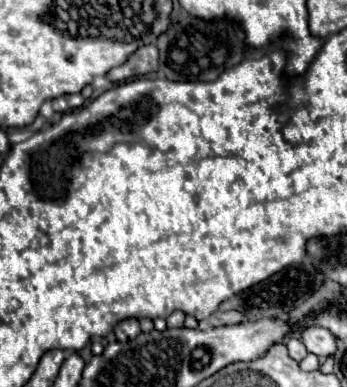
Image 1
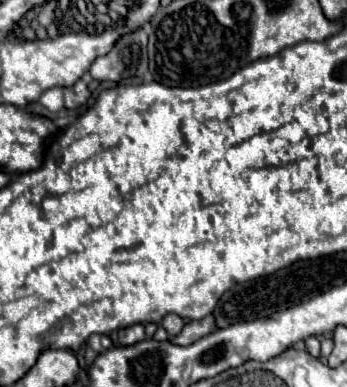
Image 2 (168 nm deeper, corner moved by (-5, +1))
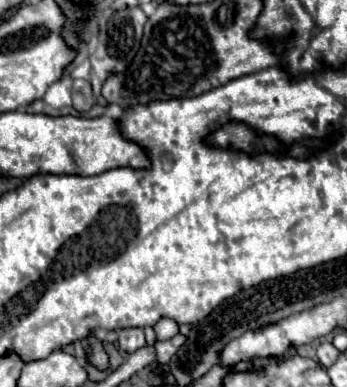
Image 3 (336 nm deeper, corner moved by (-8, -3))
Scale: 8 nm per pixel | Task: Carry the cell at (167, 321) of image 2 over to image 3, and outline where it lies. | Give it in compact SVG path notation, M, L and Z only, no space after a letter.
M164 318L164 320L156 322L154 330L156 330L156 338L158 340L170 340L172 336L178 334L178 324L172 318Z

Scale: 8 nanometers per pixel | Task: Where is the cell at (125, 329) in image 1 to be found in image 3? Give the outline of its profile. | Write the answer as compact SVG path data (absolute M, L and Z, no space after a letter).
M124 328L124 330L118 330L118 346L126 354L132 354L138 348L146 346L144 330L142 328Z

